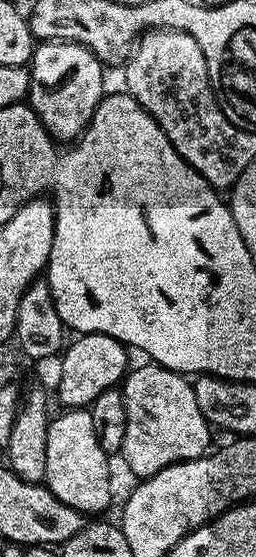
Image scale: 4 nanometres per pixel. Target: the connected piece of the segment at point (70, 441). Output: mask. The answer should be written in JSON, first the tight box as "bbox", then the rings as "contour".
{"bbox":[44,409,111,517],"contour":[[[66,409],[61,413],[63,415],[55,414],[48,425],[48,465],[44,483],[61,503],[82,512],[83,516],[94,517],[110,503],[111,460],[106,451],[100,449],[100,441],[96,441],[96,428],[92,426],[89,410]]]}

